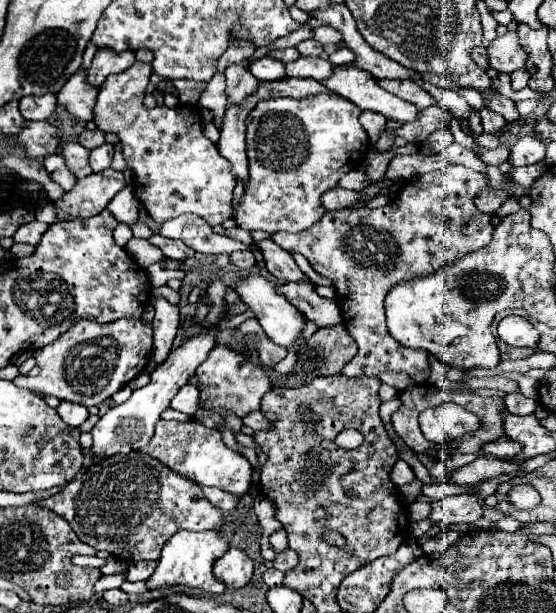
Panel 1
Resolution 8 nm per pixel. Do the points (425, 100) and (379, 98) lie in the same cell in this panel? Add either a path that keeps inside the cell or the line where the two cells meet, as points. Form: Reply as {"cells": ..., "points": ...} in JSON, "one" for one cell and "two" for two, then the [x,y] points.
{"cells":"two","points":[[377,80],[384,90],[392,92],[393,95],[399,96],[402,100],[414,104],[414,106],[418,107],[419,111]]}

